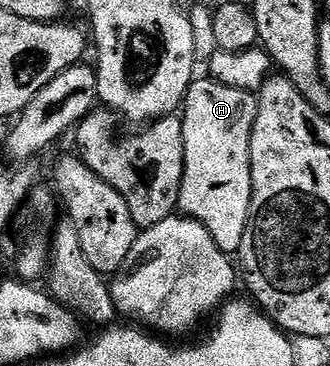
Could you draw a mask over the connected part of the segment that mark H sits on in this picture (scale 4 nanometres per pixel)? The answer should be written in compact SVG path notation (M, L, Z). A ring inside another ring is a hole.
M193 80L182 106L184 178L178 209L183 216L200 221L223 253L236 255L242 247L250 215L250 135L256 118L257 94L203 80Z

